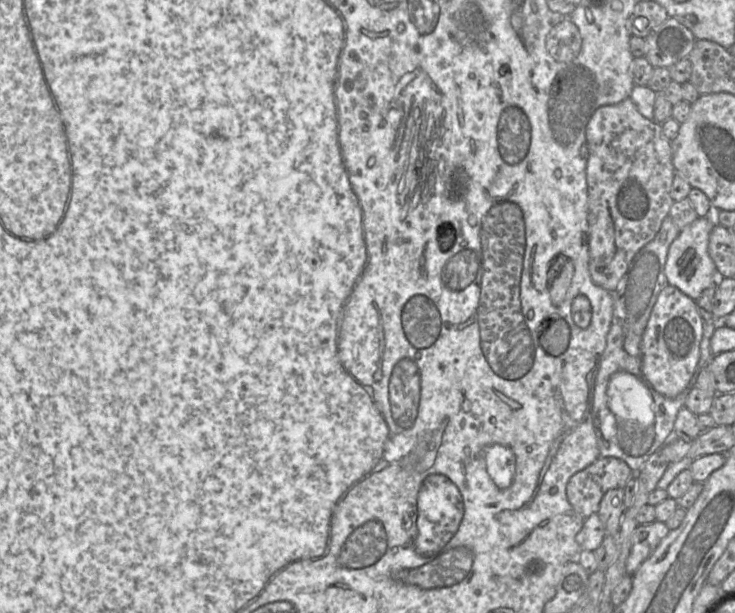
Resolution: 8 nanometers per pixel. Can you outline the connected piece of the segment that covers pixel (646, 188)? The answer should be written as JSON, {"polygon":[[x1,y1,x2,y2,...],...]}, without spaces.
{"polygon":[[630,98,599,107,589,121,586,137,589,271,596,285,613,293,633,257,655,238,674,203,670,195,675,175,671,142,663,135,661,125,645,118]]}

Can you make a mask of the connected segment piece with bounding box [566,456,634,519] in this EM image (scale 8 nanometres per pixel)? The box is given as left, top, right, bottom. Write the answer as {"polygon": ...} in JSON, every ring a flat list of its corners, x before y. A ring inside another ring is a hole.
{"polygon":[[599,456,591,465,575,473,567,483,566,496,573,508,585,519,597,513,604,494,614,488,625,488,627,483,634,478,634,472,621,459]]}

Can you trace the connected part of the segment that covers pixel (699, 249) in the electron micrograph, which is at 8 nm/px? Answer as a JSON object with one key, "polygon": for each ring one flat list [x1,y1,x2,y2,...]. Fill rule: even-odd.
{"polygon":[[714,214,698,217,680,231,668,250,664,269,667,282,693,300,697,300,712,284,718,286,719,272,709,254,710,233,716,224]]}

